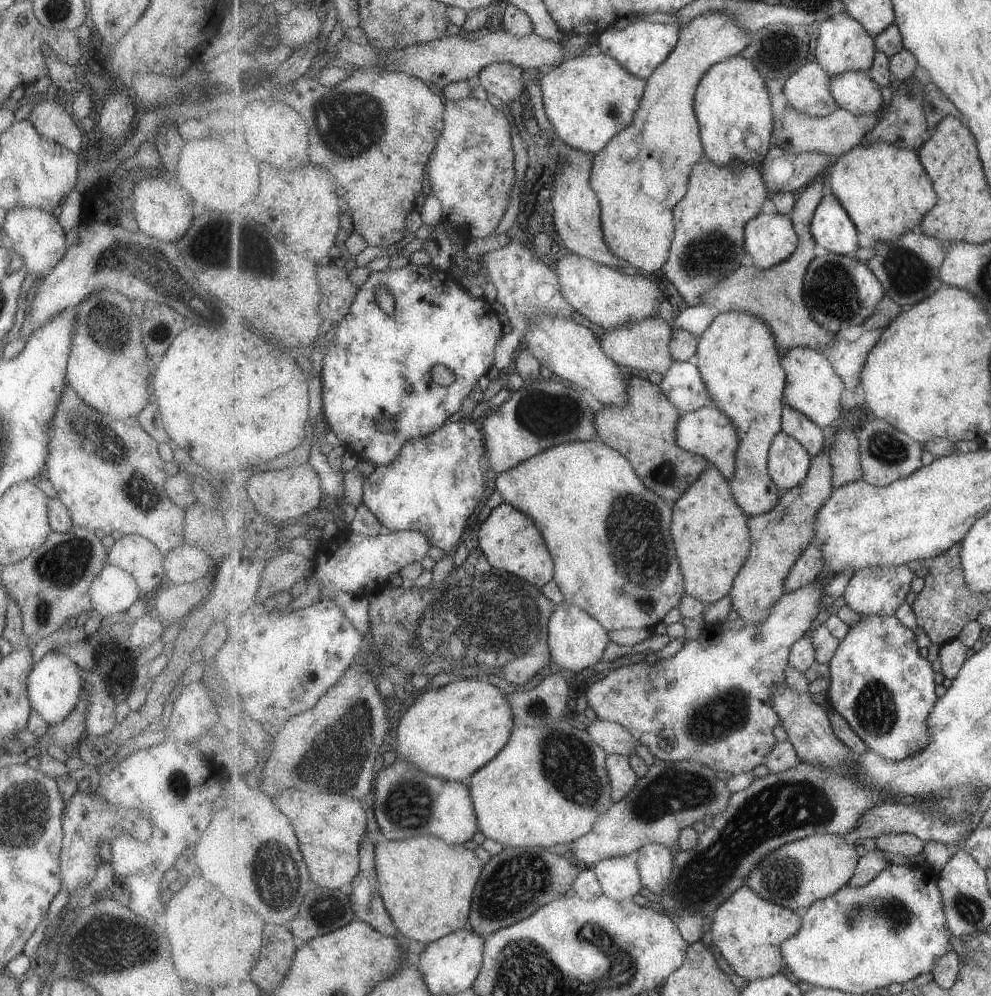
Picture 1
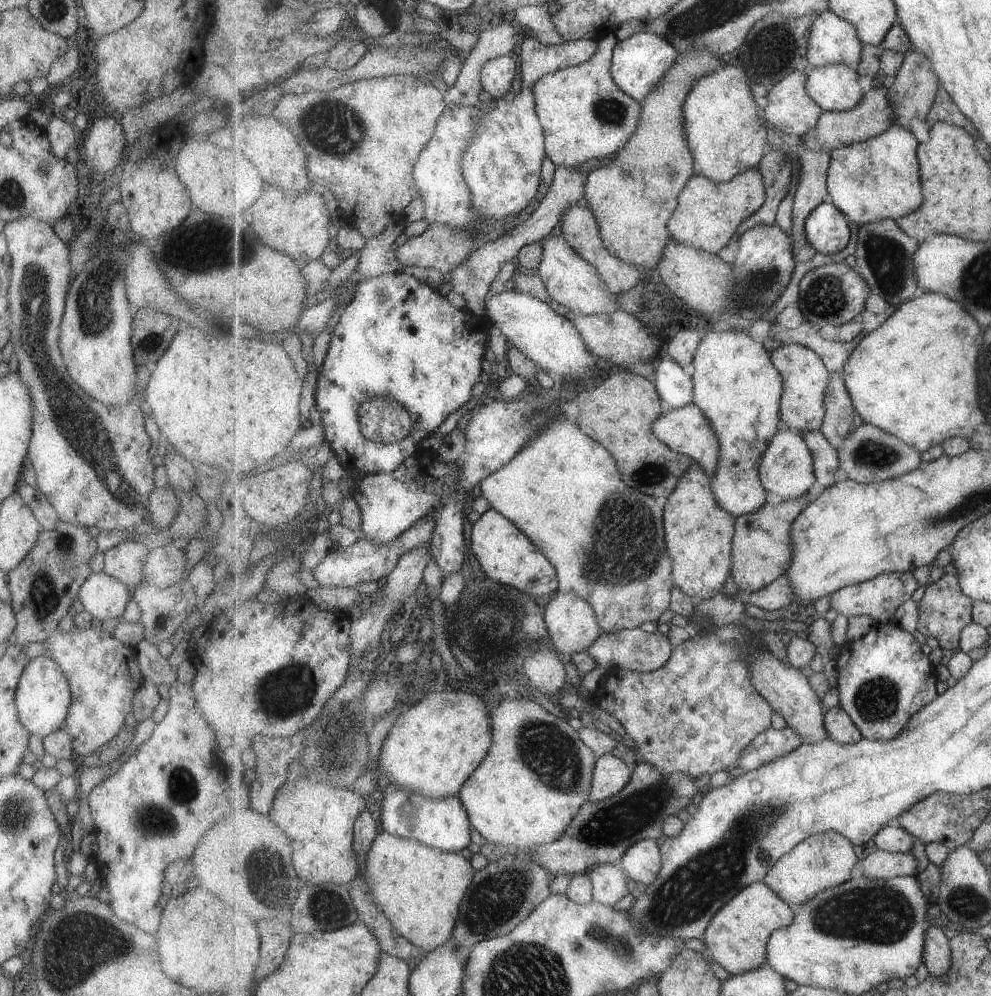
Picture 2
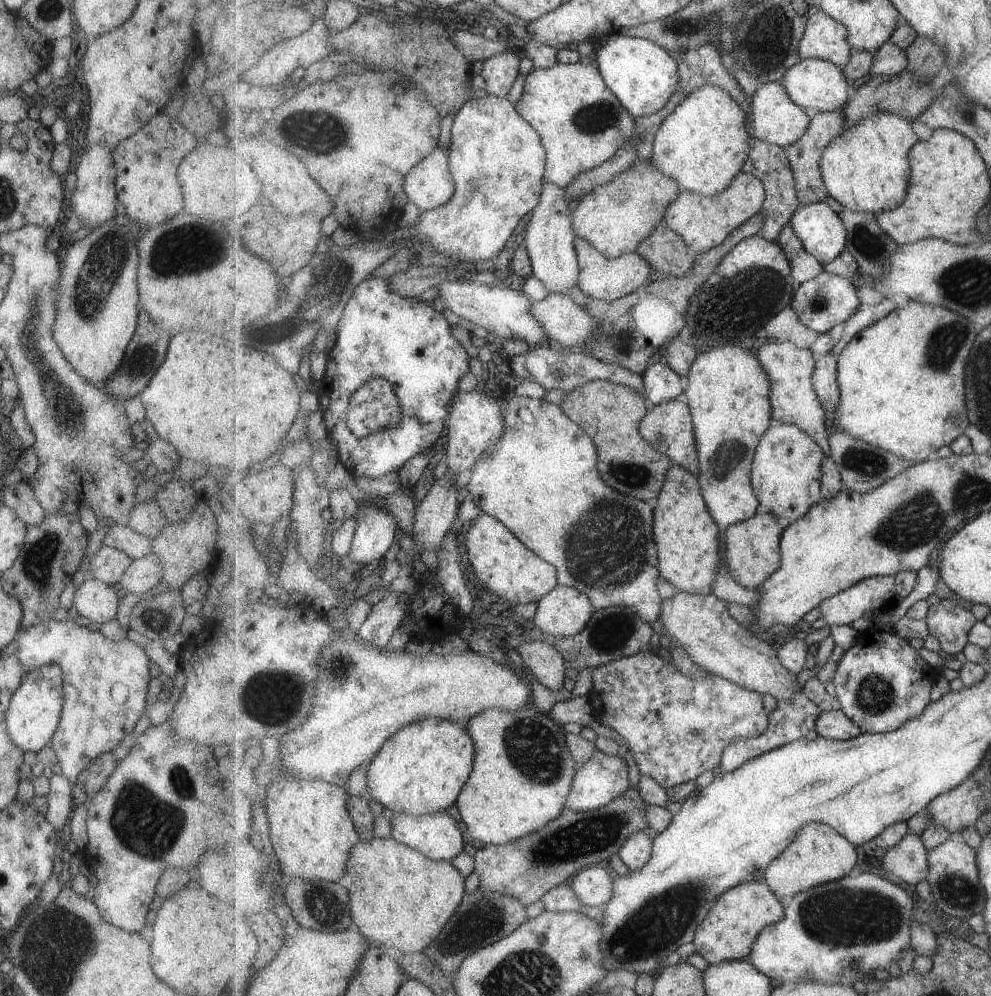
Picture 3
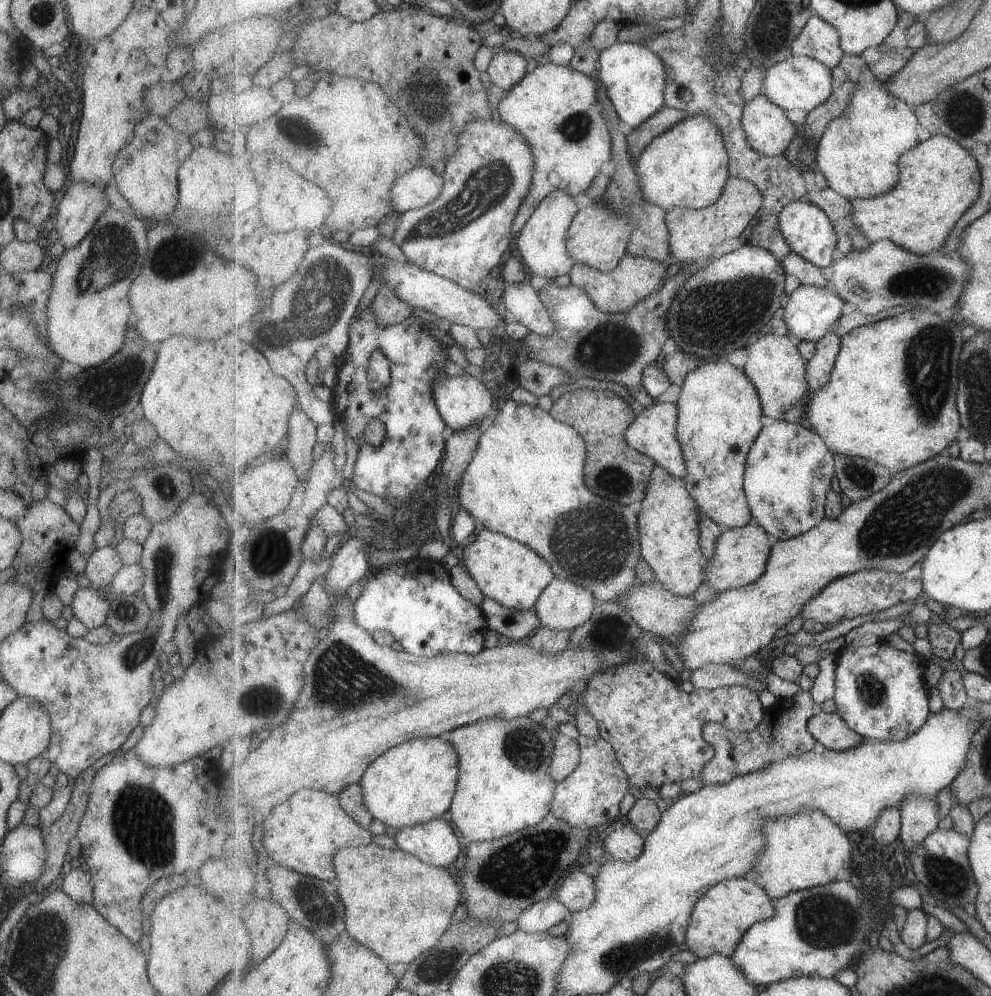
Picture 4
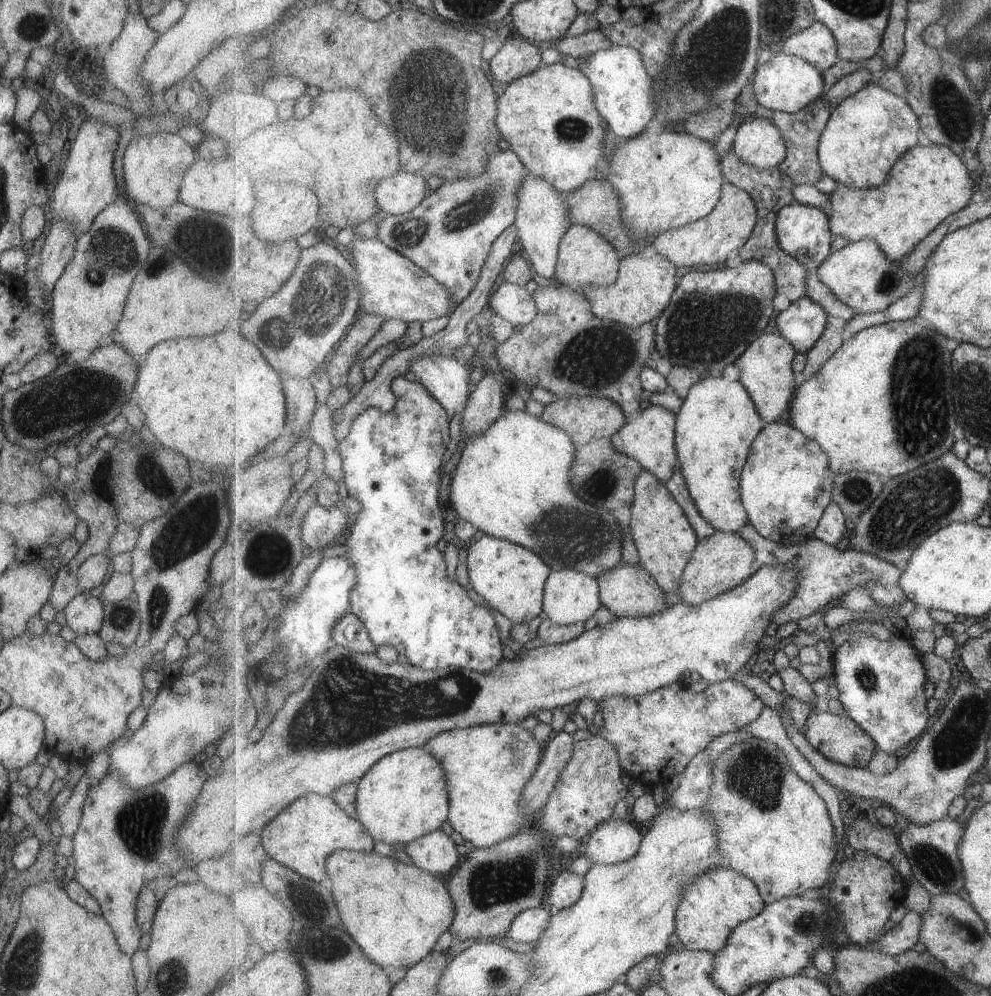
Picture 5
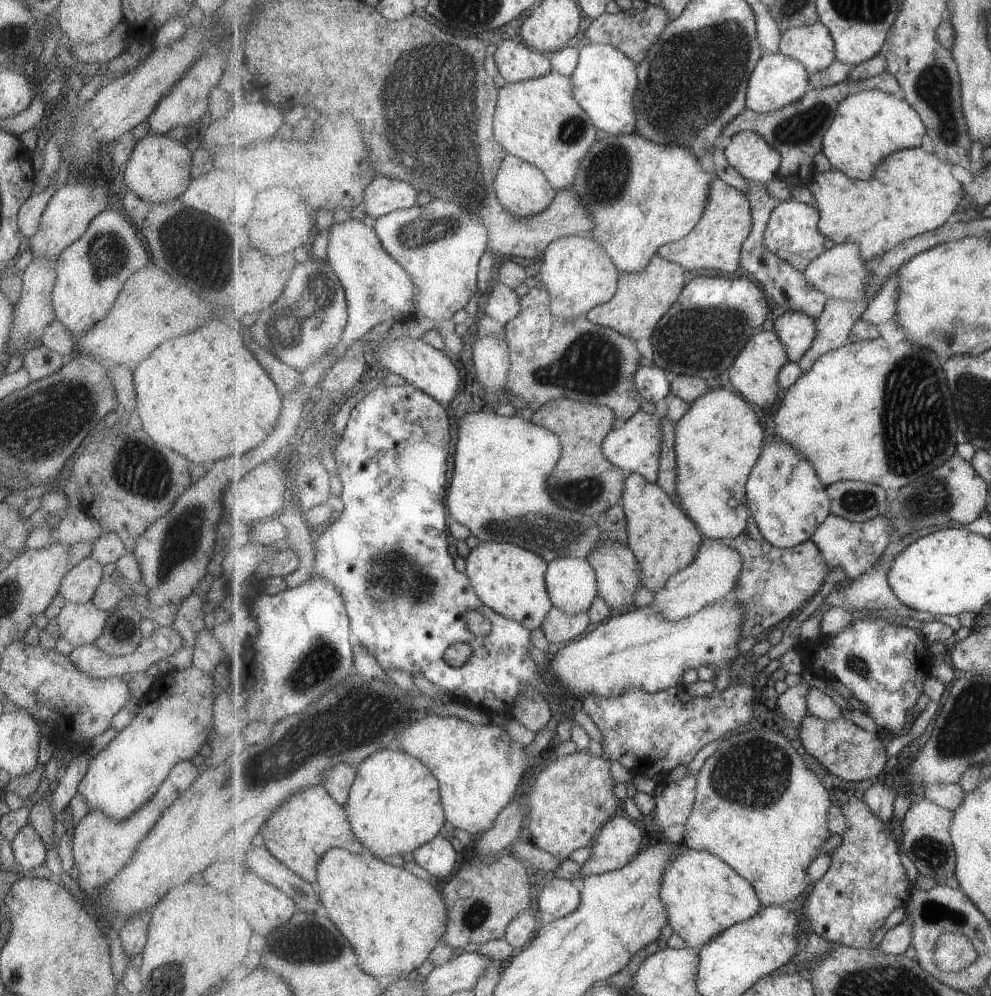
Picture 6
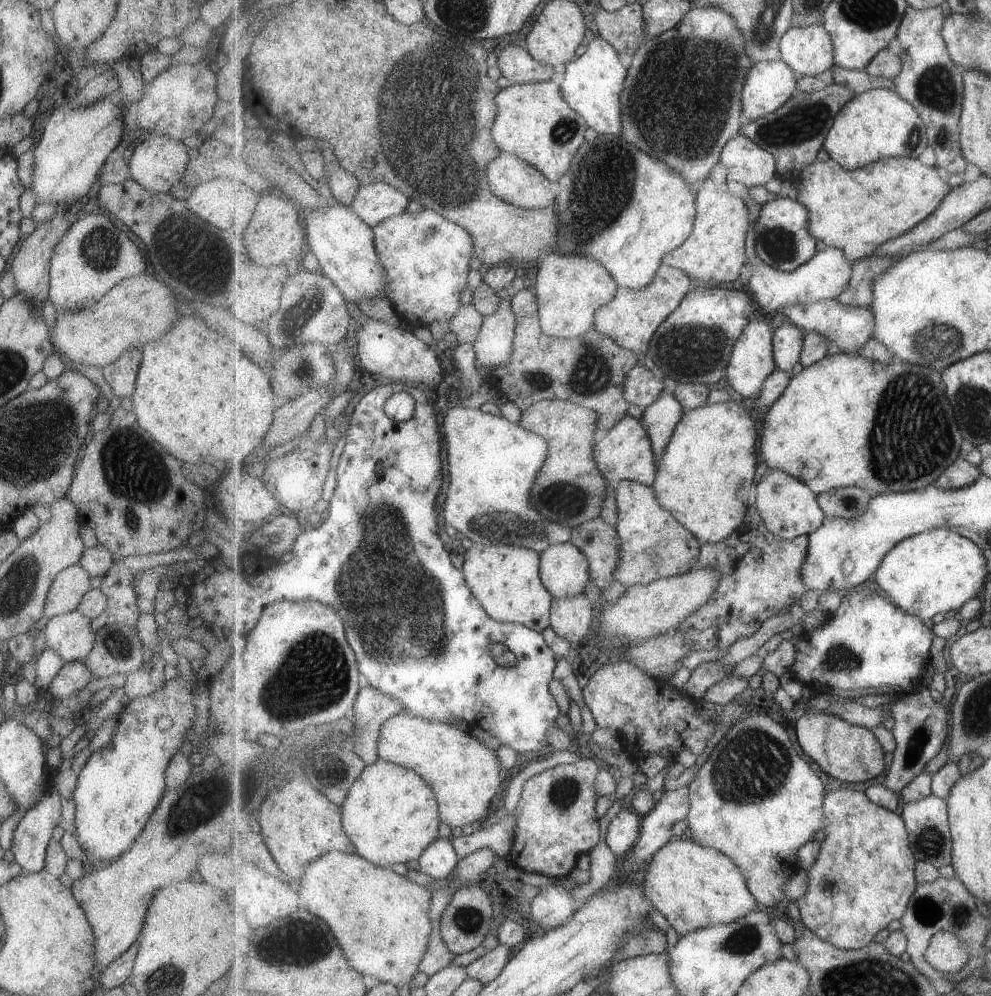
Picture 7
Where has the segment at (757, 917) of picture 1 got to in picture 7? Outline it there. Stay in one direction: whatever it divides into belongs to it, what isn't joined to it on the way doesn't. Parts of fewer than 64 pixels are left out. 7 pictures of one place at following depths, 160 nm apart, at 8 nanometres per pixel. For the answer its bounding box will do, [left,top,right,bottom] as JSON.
[643,838,758,937]

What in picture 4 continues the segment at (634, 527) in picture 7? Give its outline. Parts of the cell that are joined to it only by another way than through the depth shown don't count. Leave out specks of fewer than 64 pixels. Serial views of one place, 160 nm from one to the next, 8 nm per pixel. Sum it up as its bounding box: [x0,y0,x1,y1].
[638,467,706,597]

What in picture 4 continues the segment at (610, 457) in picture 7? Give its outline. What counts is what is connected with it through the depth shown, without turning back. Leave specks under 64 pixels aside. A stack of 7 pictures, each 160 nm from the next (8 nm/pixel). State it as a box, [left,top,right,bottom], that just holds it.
[625,403,687,480]

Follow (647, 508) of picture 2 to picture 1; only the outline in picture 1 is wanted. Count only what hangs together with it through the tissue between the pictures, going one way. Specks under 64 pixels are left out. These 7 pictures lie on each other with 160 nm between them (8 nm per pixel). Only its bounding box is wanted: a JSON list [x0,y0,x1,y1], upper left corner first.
[495,439,688,631]

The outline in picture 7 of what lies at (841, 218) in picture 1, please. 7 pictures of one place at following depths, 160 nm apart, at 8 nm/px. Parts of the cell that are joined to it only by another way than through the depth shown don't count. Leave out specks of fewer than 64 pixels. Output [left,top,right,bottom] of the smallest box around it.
[755,197,817,272]

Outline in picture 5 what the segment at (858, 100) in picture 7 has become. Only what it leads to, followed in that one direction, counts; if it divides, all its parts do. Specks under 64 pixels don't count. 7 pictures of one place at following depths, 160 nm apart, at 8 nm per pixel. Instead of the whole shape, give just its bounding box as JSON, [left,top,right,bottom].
[819,70,922,189]

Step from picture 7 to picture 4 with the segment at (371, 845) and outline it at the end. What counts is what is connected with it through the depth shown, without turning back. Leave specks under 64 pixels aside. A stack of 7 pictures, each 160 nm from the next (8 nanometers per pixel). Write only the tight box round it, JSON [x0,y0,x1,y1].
[363,736,459,833]

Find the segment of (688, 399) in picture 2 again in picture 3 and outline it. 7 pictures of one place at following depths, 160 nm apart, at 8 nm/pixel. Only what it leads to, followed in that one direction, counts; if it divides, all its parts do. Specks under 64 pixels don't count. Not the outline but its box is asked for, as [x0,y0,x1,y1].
[643,362,687,405]

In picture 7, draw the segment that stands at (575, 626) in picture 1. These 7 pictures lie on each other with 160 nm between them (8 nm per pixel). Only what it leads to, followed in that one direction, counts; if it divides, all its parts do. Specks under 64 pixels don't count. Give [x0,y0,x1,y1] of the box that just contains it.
[541,543,592,598]

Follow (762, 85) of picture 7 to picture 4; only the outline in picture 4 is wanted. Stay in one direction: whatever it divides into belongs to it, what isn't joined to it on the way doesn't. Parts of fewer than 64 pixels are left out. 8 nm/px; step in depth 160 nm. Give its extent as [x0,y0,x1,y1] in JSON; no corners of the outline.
[763,55,835,114]

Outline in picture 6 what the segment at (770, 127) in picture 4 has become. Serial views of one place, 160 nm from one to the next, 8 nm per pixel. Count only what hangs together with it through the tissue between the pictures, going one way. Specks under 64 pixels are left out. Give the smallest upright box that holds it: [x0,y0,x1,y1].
[725,132,782,183]

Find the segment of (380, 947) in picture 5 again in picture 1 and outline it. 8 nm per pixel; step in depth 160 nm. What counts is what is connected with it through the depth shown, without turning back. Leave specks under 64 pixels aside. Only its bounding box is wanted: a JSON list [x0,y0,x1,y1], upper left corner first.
[376,835,483,946]

